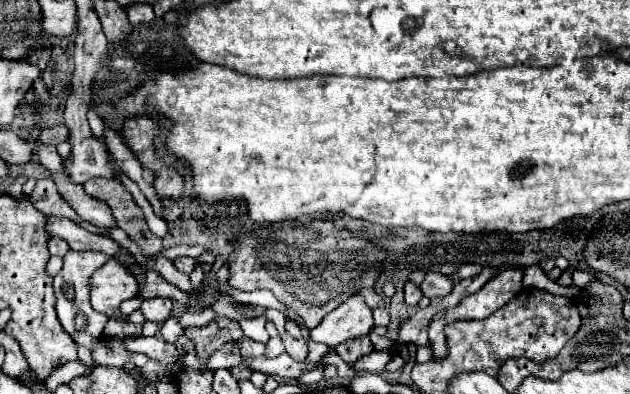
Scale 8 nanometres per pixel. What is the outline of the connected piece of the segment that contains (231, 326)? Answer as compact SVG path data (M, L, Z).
M215 318L213 320L213 324L217 324L217 326L223 326L227 332L223 334L223 332L219 332L217 330L217 334L213 334L217 340L221 340L221 342L233 342L233 344L237 344L237 342L241 342L241 338L243 338L243 330L241 330L241 326L239 326L239 322L237 320L231 320L231 318Z

